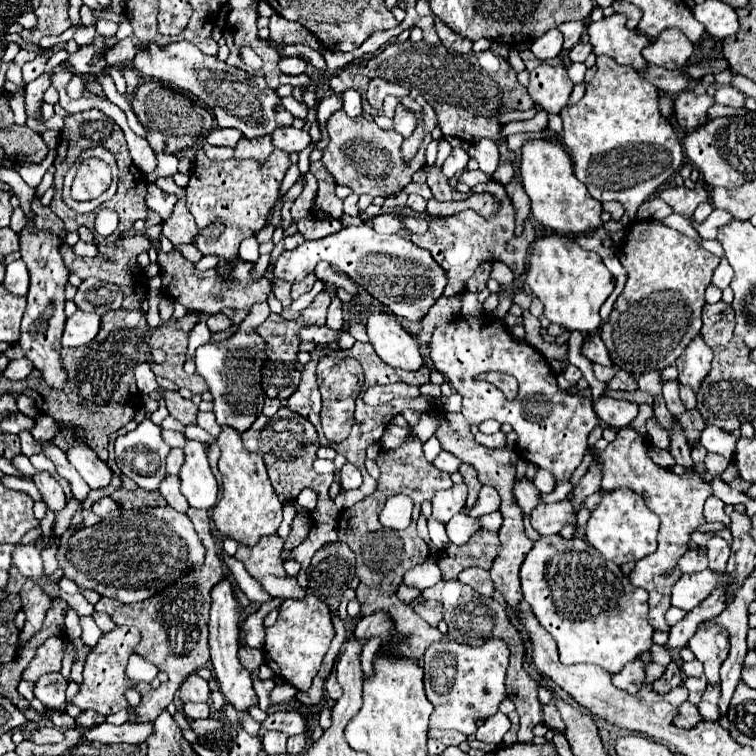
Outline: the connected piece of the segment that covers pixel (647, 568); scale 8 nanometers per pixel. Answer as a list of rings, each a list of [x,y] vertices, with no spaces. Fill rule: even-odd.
[[[624,427],[618,431],[616,439],[606,447],[606,451],[602,451],[602,455],[598,457],[600,463],[602,463],[602,491],[616,491],[618,487],[628,487],[632,489],[634,493],[642,495],[644,501],[648,503],[648,507],[662,519],[662,525],[660,525],[660,533],[658,533],[658,551],[646,559],[640,559],[636,563],[636,569],[628,575],[630,583],[634,583],[636,587],[642,587],[650,593],[650,625],[654,629],[660,629],[660,631],[670,631],[670,627],[666,625],[666,611],[670,609],[670,591],[672,591],[672,585],[680,579],[680,571],[674,569],[676,567],[676,561],[678,557],[682,557],[686,551],[688,551],[688,541],[690,541],[690,533],[696,531],[702,523],[704,523],[704,515],[702,515],[702,507],[704,507],[704,501],[708,499],[708,496],[712,494],[712,489],[704,479],[700,477],[700,473],[704,472],[704,465],[696,465],[698,472],[685,472],[684,475],[676,475],[672,473],[670,469],[662,469],[658,467],[646,453],[646,443],[644,439],[632,429],[632,427]],[[666,569],[674,569],[674,573],[670,577],[664,577],[662,571]]]

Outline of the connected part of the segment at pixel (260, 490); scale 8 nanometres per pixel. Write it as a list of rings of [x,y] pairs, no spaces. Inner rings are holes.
[[[222,427],[222,433],[218,435],[218,447],[222,449],[218,469],[222,473],[224,493],[212,509],[212,521],[224,537],[252,547],[260,541],[260,537],[274,535],[278,531],[282,523],[282,503],[272,489],[262,457],[244,449],[238,431],[232,427]]]

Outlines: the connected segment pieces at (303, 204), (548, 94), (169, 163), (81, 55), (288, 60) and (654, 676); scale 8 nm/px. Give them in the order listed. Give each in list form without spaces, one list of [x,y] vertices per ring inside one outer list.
[[[307,173],[305,176],[306,183],[300,196],[294,201],[291,207],[291,215],[293,222],[291,226],[284,231],[284,237],[298,232],[297,220],[307,217],[310,214],[313,199],[317,191],[317,180],[312,173]]]
[[[542,63],[530,71],[528,93],[548,113],[560,113],[572,93],[572,81],[568,79],[564,65]]]
[[[156,153],[156,169],[152,175],[148,175],[148,183],[156,183],[160,177],[172,177],[178,173],[178,155],[168,155],[168,153]]]
[[[98,35],[92,45],[86,45],[86,47],[82,47],[82,49],[78,49],[74,55],[70,55],[70,57],[68,57],[68,65],[72,65],[72,67],[76,69],[76,73],[84,75],[84,73],[86,73],[86,65],[88,65],[90,59],[94,57],[94,53],[100,51],[102,47],[104,47],[104,37]]]
[[[280,57],[280,61],[278,61],[278,69],[282,71],[282,73],[286,73],[286,75],[300,75],[300,73],[304,73],[304,69],[306,69],[306,61],[304,59],[300,59],[300,57]]]
[[[654,662],[646,665],[646,679],[645,683],[651,684],[659,679],[665,672],[666,667]]]

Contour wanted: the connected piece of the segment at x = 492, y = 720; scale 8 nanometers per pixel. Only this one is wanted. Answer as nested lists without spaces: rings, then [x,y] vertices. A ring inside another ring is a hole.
[[[496,713],[492,717],[488,717],[476,731],[476,739],[484,741],[484,743],[492,743],[492,745],[500,745],[504,733],[510,729],[510,721],[504,713]]]

